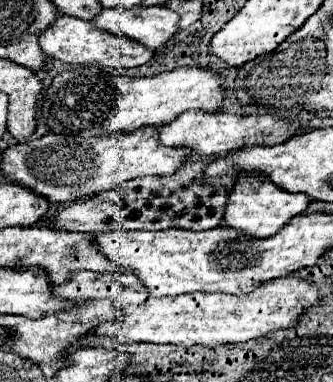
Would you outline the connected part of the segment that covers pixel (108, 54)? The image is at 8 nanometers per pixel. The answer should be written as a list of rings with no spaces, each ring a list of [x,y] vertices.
[[[59,16],[55,20],[55,24],[47,32],[41,34],[39,46],[49,58],[61,60],[65,64],[103,64],[103,66],[111,66],[111,68],[143,66],[155,54],[149,48],[145,48],[143,44],[139,44],[127,36],[119,36],[115,32],[103,32],[103,30],[95,28],[89,20],[79,20],[79,18],[71,18],[71,16]]]

